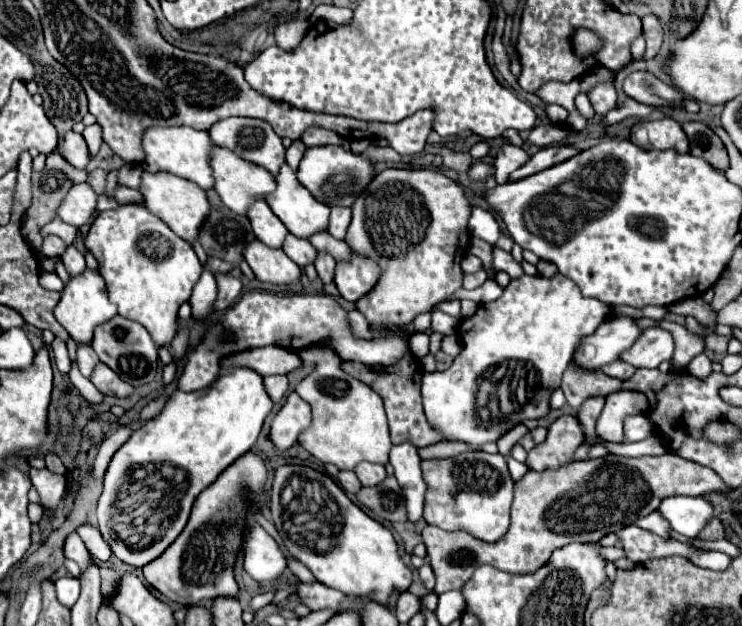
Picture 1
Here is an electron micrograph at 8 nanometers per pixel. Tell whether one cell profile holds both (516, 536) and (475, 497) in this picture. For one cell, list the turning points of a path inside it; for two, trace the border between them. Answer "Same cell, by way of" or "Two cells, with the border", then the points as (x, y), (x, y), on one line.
Two cells, with the border (428, 524), (450, 532), (466, 531), (473, 537), (488, 541), (489, 543), (499, 541), (510, 527), (510, 510), (514, 499), (514, 482)

